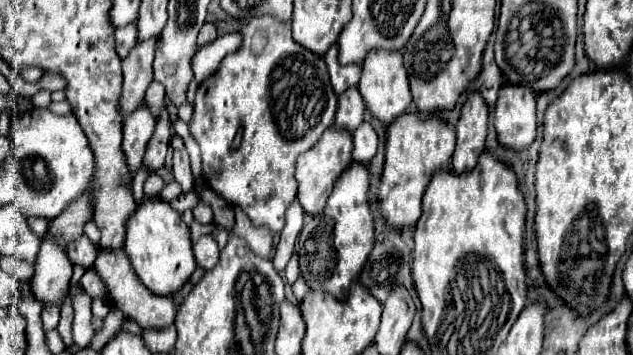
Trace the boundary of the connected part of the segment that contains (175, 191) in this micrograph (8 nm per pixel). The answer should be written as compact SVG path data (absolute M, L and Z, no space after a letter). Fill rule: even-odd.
M173 181L173 183L165 185L165 187L163 187L155 197L159 197L159 199L163 199L163 201L167 201L167 203L169 203L169 201L171 201L171 199L175 199L179 193L181 193L181 187Z

